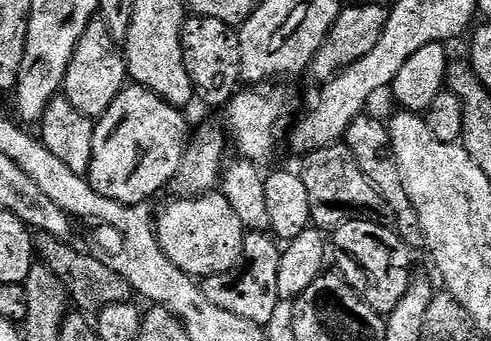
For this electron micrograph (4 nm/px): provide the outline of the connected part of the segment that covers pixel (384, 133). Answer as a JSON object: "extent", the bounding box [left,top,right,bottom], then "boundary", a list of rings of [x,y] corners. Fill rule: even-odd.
{"extent":[345,112,423,248],"boundary":[[[364,112],[353,120],[353,124],[349,124],[345,144],[349,152],[353,152],[361,172],[365,172],[365,176],[375,185],[377,192],[381,192],[385,204],[389,204],[391,217],[403,243],[412,248],[422,247],[423,233],[419,227],[417,212],[409,200],[409,192],[405,192],[405,184],[401,184],[401,172],[397,168],[397,160],[391,147],[391,132],[388,123],[382,122],[379,118],[370,118],[369,115],[370,113]]]}

